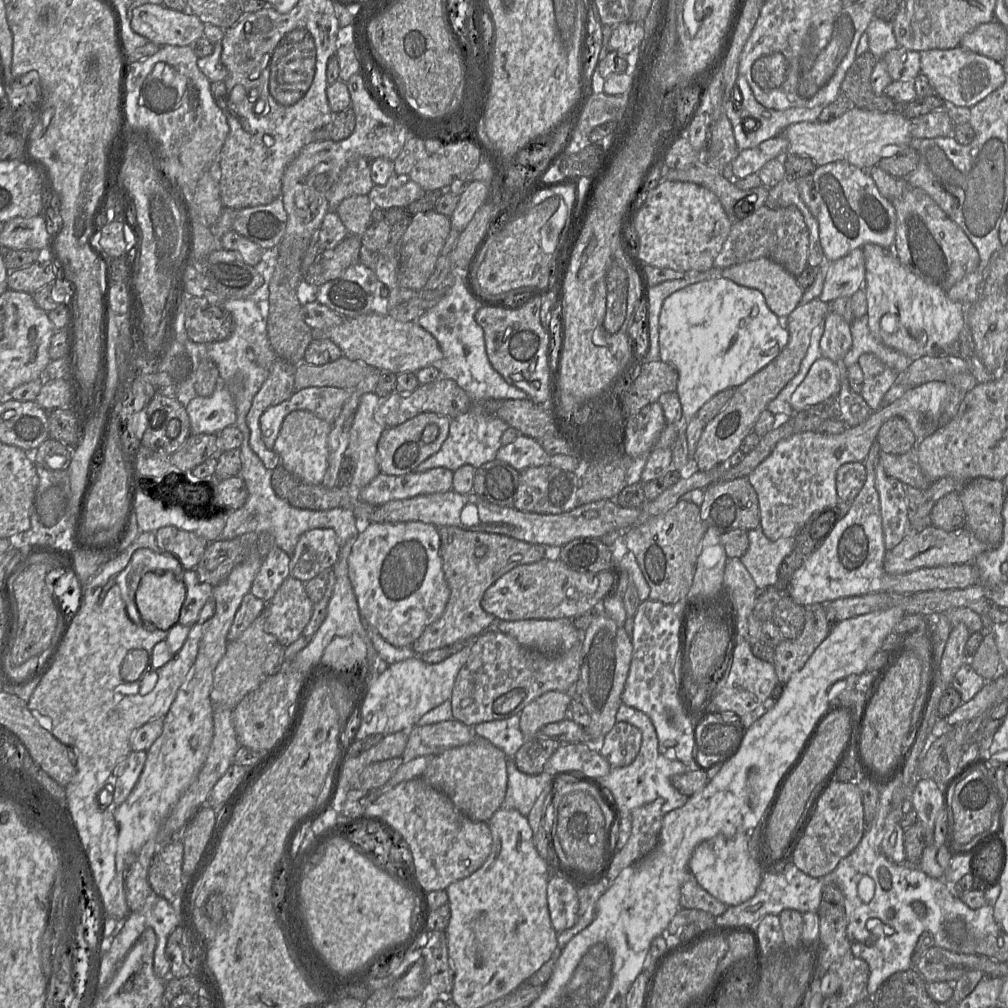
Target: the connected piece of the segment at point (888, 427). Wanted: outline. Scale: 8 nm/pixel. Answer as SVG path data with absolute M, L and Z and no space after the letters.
M893 417L880 427L875 444L882 452L905 455L913 451L917 442L907 422L900 417Z

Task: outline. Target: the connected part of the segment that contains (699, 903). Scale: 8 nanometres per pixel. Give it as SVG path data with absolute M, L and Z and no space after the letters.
M690 871L681 887L680 905L682 908L706 911L714 917L722 915L729 908L703 889Z

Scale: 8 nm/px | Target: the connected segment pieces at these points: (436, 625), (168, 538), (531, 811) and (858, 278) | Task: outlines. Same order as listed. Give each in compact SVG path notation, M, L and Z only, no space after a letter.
M442 526L438 531L441 537L443 571L450 596L441 617L428 625L411 646L418 657L457 641L476 638L487 630L497 618L485 612L481 606L485 591L514 567L532 564L551 556L549 547L527 543L502 534L471 531L457 526Z
M165 526L155 532L162 551L175 556L185 570L194 570L209 542L193 532Z
M508 760L507 773L509 784L501 807L518 810L526 816L534 830L533 834L536 834L546 809L553 802L553 781L558 784L560 777L545 772L535 775L523 773L517 768L514 760Z
M861 248L831 262L819 300L830 304L837 298L850 298L865 282L865 259Z

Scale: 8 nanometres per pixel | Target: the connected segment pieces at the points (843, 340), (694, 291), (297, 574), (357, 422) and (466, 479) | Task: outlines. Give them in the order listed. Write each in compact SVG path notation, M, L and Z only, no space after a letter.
M833 311L826 315L823 324L820 339L822 356L833 362L843 360L852 346L850 324Z
M718 277L705 281L701 281L689 286L686 286L668 296L662 305L659 316L659 347L660 360L674 367L678 373L678 383L676 393L680 399L683 410L683 423L679 425L679 432L671 447L672 449L672 465L679 472L680 478L691 476L697 469L690 468L690 460L688 457L688 444L686 436L686 424L696 417L699 409L709 401L713 396L729 388L736 388L746 382L750 377L758 373L771 363L779 353L785 348L789 341L789 332L787 328L783 328L779 318L768 307L764 295L756 289L741 286L729 279Z
M315 529L304 533L290 561L290 577L307 582L337 563L341 544L335 531Z
M375 391L365 393L360 399L345 452L355 462L355 472L349 486L355 493L381 474L378 443L387 428L382 414L382 399Z
M497 459L479 468L464 465L454 471L453 489L475 493L481 499L500 507L513 507L520 472Z

